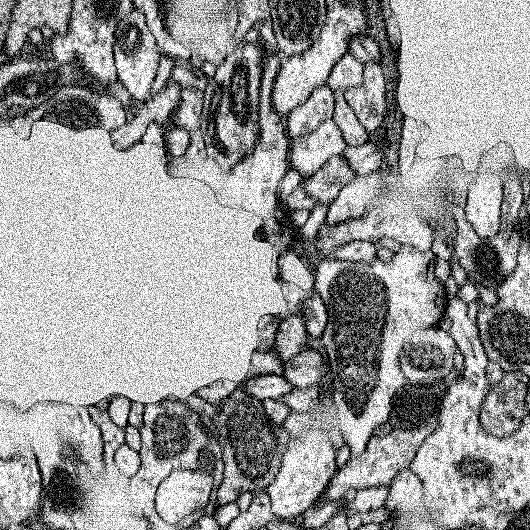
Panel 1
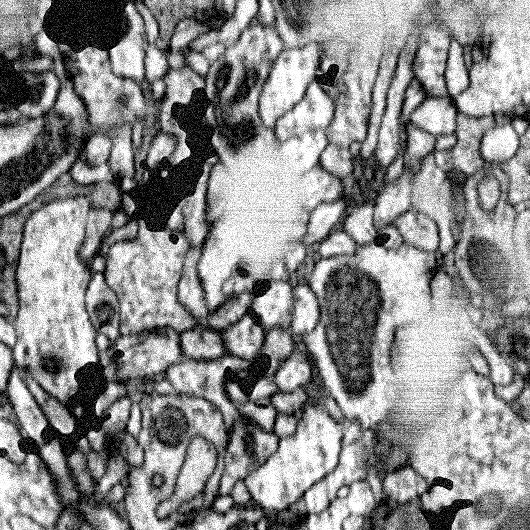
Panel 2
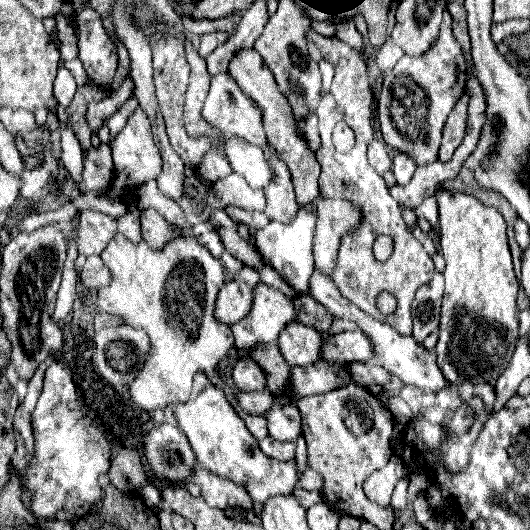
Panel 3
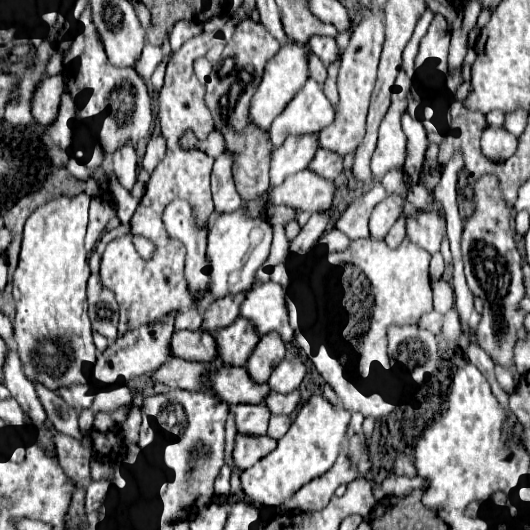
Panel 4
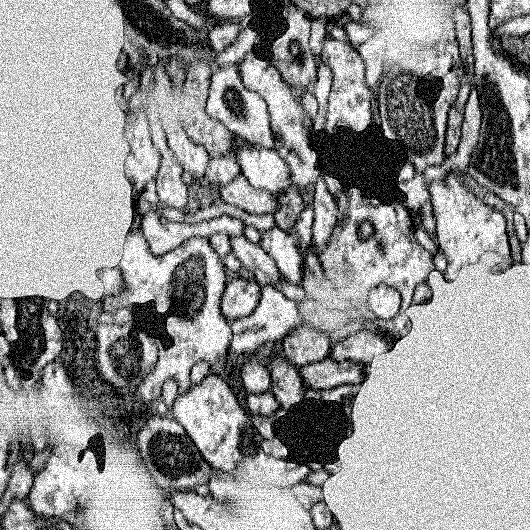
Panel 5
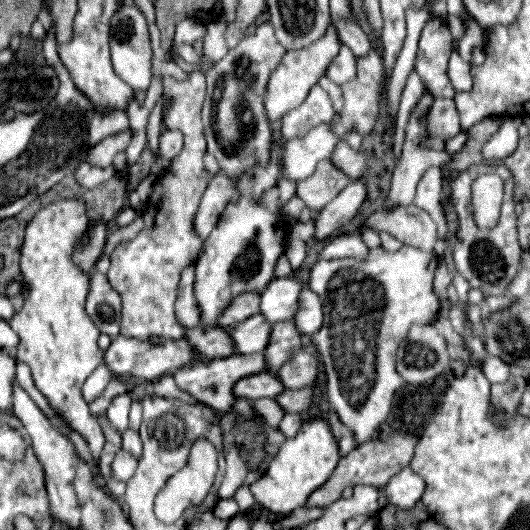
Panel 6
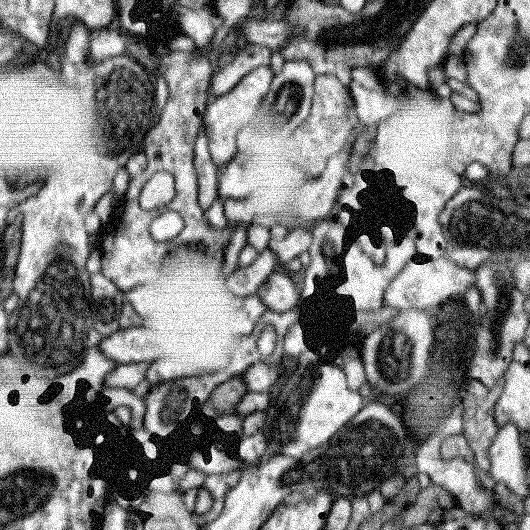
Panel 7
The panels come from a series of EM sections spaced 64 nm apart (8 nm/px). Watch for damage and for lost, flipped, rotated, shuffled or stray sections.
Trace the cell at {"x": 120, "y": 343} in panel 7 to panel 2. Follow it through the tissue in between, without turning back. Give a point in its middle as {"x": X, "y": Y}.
{"x": 201, "y": 343}

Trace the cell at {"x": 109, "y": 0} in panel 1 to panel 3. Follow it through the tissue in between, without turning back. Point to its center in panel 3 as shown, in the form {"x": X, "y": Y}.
{"x": 441, "y": 71}

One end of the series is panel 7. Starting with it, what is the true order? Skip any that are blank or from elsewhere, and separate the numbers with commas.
7, 5, 3, 4, 2, 6, 1

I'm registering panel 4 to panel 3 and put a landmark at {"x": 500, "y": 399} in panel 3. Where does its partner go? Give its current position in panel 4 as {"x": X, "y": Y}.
{"x": 29, "y": 399}

